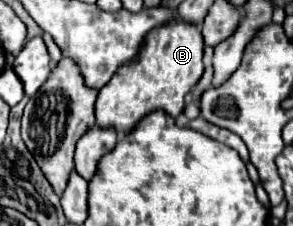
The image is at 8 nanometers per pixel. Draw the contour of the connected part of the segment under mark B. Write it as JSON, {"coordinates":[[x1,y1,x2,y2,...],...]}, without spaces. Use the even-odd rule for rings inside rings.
{"coordinates":[[179,16,149,30,137,56,131,62,121,64,121,70,117,70,99,90,95,104,97,124,111,124,117,132,129,132,151,110,161,108,171,116,177,116,183,110,185,94,203,74,203,46,201,28,195,24,185,24]]}

